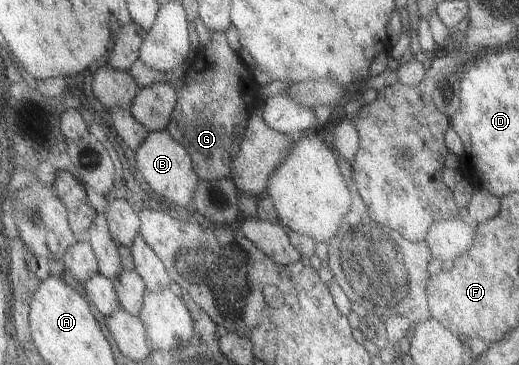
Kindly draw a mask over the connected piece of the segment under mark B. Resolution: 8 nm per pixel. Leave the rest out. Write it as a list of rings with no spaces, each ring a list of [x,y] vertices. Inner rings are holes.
[[[167,130],[148,132],[145,141],[141,141],[141,145],[135,149],[133,155],[135,155],[135,165],[145,182],[145,188],[153,191],[157,200],[161,199],[189,209],[199,179],[193,171],[190,155]]]

